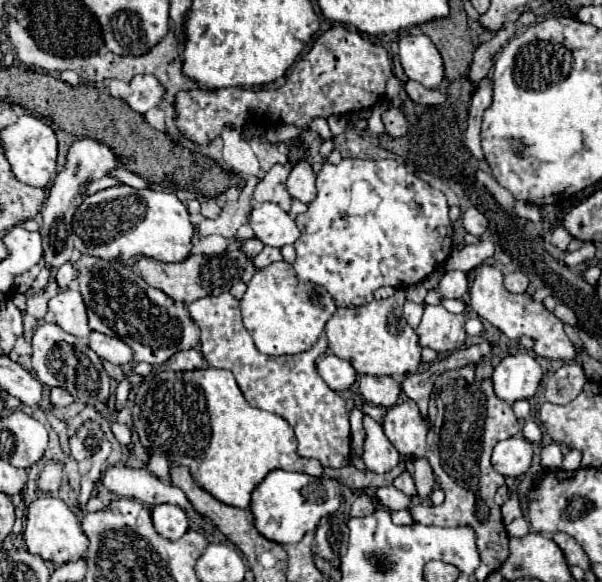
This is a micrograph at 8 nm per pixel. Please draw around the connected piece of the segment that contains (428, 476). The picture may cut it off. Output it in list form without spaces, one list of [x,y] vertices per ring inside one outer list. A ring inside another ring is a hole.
[[[419,458],[415,462],[415,476],[413,476],[413,480],[415,480],[415,486],[417,486],[419,500],[427,500],[431,496],[435,480],[433,480],[431,466],[429,466],[429,462],[425,458]]]

